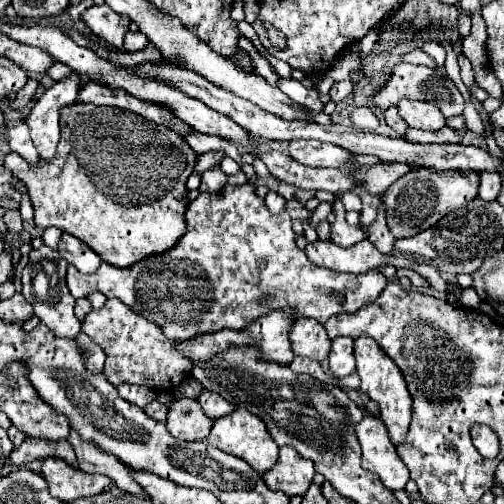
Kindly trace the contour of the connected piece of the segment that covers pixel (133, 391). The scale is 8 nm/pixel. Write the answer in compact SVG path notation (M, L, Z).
M120 384L118 392L120 392L120 398L124 398L126 402L136 404L140 408L144 408L146 404L150 404L156 398L154 390L150 390L146 386L134 386L134 384Z

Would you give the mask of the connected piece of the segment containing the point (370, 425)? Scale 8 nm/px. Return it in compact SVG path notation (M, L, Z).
M364 416L354 430L362 448L362 468L378 474L388 490L402 490L410 476L388 438L384 422L376 416Z

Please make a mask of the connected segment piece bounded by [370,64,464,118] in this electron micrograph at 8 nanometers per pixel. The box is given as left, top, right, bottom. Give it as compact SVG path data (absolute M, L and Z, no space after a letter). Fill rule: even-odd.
M398 64L398 66L394 66L394 70L392 70L390 78L386 80L386 84L382 84L382 86L374 92L374 96L370 98L370 108L378 108L378 110L386 112L390 106L396 106L402 98L406 98L406 100L432 102L432 104L436 104L436 106L442 110L442 114L444 114L446 118L450 118L450 116L460 116L462 110L464 110L464 98L462 98L462 94L458 92L456 84L454 84L452 80L448 80L448 78L442 80L442 78L440 78L432 68L428 68L428 66L412 66L412 64Z

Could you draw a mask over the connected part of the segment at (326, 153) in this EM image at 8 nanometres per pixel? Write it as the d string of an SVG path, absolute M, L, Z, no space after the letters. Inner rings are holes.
M290 140L288 144L290 144L290 156L296 162L302 162L304 166L312 166L312 168L342 166L352 156L352 152L340 146L324 144L318 140Z

